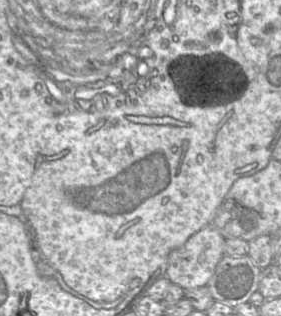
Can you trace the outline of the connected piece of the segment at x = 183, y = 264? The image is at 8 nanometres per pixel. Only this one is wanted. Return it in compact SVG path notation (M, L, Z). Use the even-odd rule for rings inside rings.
M208 224L169 254L166 278L184 290L205 286L213 275L216 265L224 256L224 244L225 238L216 226Z

